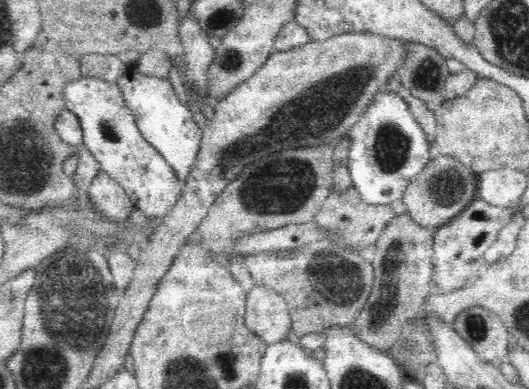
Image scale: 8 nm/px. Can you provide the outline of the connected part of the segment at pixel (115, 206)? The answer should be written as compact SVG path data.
M100 170L87 190L93 209L111 221L125 221L133 209L130 197L106 171Z

